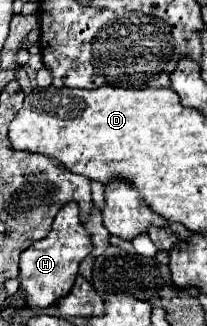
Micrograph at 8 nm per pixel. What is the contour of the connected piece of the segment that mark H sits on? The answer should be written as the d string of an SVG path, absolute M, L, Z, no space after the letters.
M76 203L64 205L60 209L60 213L56 215L48 237L42 241L36 241L20 257L18 279L20 279L20 289L24 291L28 307L44 309L44 307L50 307L52 303L56 303L60 297L66 297L66 293L70 293L70 289L76 281L80 261L86 255L90 255L90 251L92 251L92 241L84 229L84 225L80 223L78 205Z

